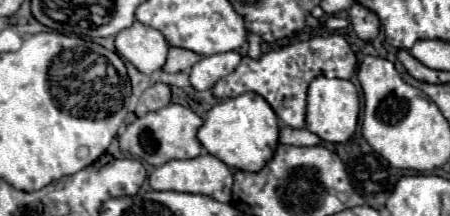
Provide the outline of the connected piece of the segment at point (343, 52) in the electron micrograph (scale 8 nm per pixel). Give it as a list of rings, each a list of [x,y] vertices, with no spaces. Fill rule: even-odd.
[[[339,34],[333,36],[315,36],[307,42],[287,44],[275,50],[261,54],[261,58],[253,60],[243,56],[241,64],[223,80],[213,86],[215,98],[235,98],[245,92],[261,94],[275,114],[291,128],[305,128],[305,100],[307,100],[307,86],[317,76],[327,78],[351,78],[357,68],[357,58],[347,40]]]

